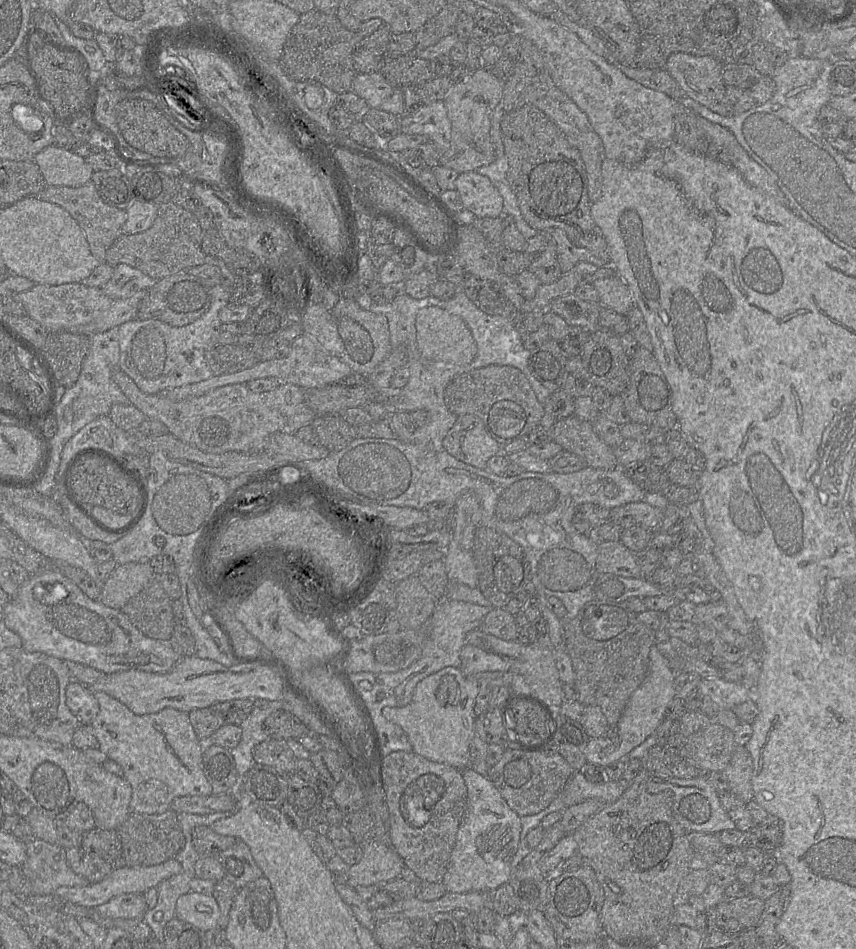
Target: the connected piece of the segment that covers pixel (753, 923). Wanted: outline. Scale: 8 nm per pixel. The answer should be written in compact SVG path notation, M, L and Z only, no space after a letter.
M750 894L737 899L725 898L716 907L718 914L735 918L743 930L757 927L763 913L764 904L764 900Z

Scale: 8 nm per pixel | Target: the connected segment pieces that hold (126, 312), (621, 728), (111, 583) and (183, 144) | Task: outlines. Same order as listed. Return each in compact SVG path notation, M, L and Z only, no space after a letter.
M82 283L35 284L31 289L20 292L12 298L22 303L25 315L39 322L48 332L69 331L92 336L118 328L126 321L135 319L146 291L139 290L126 299L111 299L102 292L101 288L88 287Z
M656 645L650 649L649 659L649 673L628 701L617 724L617 737L614 739L606 737L590 739L585 753L587 763L605 767L626 758L634 748L654 734L657 727L666 718L666 709L676 697L676 673L670 668L669 661L660 653Z
M149 563L118 565L103 584L99 601L110 608L121 610L154 579L155 574Z
M124 99L115 106L118 129L134 149L159 158L180 158L188 148L187 138L173 127L152 102L142 99Z

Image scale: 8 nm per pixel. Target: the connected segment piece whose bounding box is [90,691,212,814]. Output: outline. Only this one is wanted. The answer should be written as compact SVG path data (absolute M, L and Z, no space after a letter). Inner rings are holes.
M96 691L94 696L99 703L99 713L90 726L98 739L98 749L118 763L124 771L123 778L132 788L131 813L161 814L171 809L171 804L177 797L212 795L212 787L203 771L204 742L197 737L188 713L164 708L156 713L138 715L105 692Z

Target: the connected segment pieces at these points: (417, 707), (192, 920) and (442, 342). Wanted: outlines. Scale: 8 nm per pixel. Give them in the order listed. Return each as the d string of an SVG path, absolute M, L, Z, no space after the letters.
M445 667L416 685L409 704L384 707L382 714L403 729L413 752L431 761L465 770L471 767L471 743L476 736L474 704L478 691L476 677L464 675L457 667Z
M190 891L177 900L176 918L207 931L219 927L220 909L212 895Z
M427 306L418 311L415 326L417 345L425 359L459 366L468 365L475 359L477 344L466 323L459 316L437 306Z

